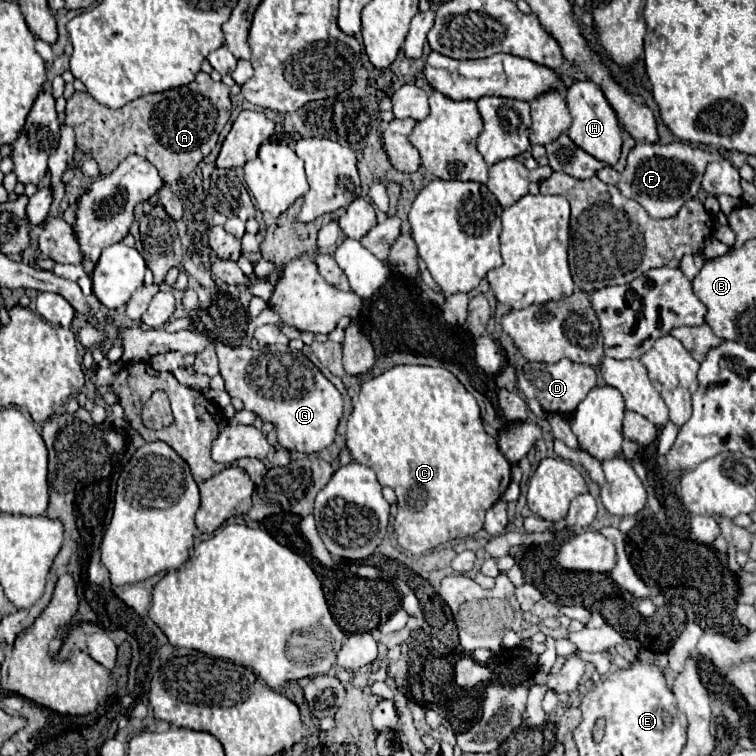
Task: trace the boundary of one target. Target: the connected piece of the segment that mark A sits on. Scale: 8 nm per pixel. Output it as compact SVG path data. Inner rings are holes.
M204 72L192 84L136 98L118 110L96 102L90 94L76 92L66 104L64 122L74 128L76 146L98 162L102 174L112 172L128 154L138 154L158 168L166 184L176 184L194 172L216 146L224 124L230 120L228 92L226 84L214 82Z

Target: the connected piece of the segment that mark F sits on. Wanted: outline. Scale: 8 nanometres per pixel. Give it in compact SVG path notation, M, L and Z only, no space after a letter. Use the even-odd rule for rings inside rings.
M684 142L636 144L634 150L628 154L628 164L626 170L622 172L618 188L624 196L642 204L652 218L668 218L674 216L686 200L698 194L704 168L712 160L714 160L712 154L700 148L692 148L690 144Z

